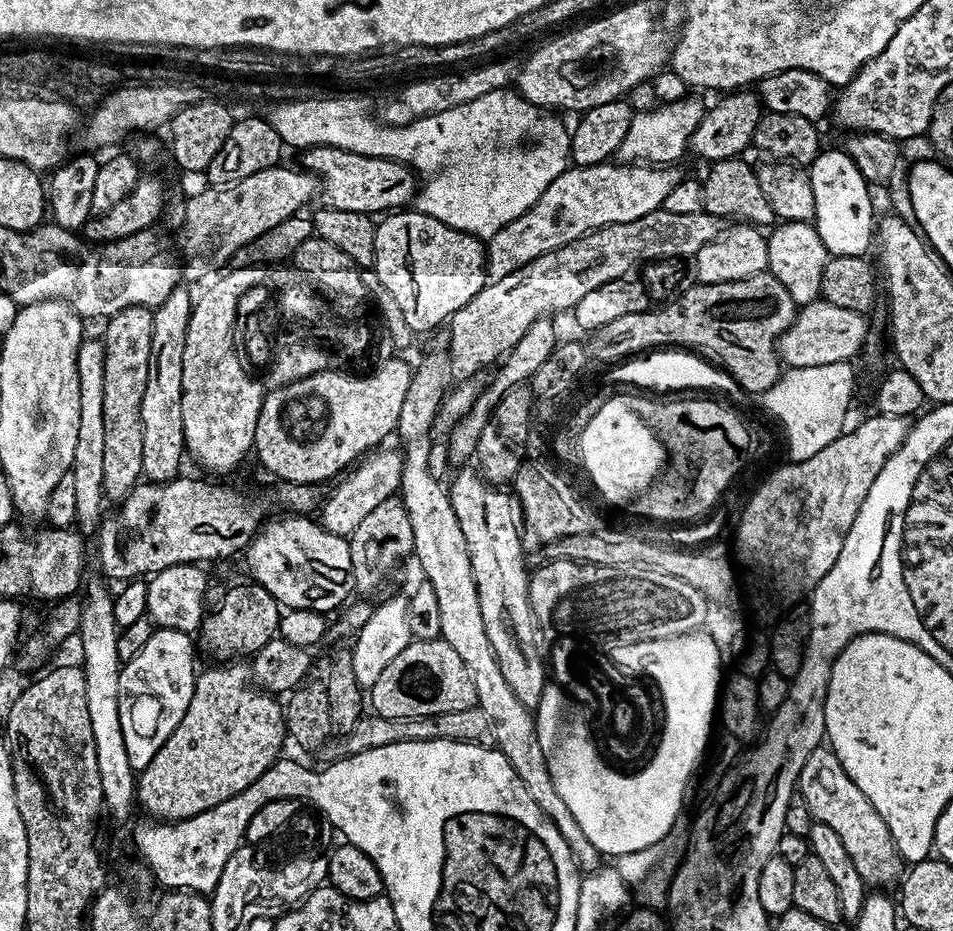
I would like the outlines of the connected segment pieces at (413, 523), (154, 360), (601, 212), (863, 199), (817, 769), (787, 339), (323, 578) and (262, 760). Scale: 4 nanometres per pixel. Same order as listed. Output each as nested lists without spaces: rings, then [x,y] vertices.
[[[440,350],[422,357],[420,365],[412,368],[410,390],[406,390],[402,414],[396,423],[395,435],[400,436],[404,443],[404,469],[398,495],[406,506],[406,514],[410,514],[410,526],[414,530],[414,560],[420,563],[428,579],[430,595],[438,600],[440,635],[450,646],[454,646],[454,650],[458,650],[458,658],[466,662],[466,670],[474,682],[476,703],[486,710],[486,718],[490,718],[490,726],[494,726],[496,748],[504,755],[506,762],[510,762],[522,786],[526,786],[526,794],[538,802],[538,810],[542,810],[542,814],[546,814],[546,818],[558,826],[558,834],[566,838],[566,846],[570,846],[570,854],[576,859],[576,867],[581,873],[587,874],[601,867],[602,853],[596,849],[594,842],[590,842],[590,838],[586,838],[582,826],[578,826],[574,814],[570,814],[566,802],[562,802],[562,794],[558,794],[554,787],[546,754],[542,754],[542,742],[538,742],[533,713],[522,706],[518,698],[514,698],[514,690],[510,690],[506,678],[502,678],[502,670],[498,670],[498,658],[490,646],[490,638],[486,638],[486,626],[482,622],[482,606],[478,602],[476,580],[472,577],[466,534],[462,534],[458,514],[454,514],[445,481],[434,479],[430,475],[430,466],[426,466],[430,458],[430,446],[434,442],[434,436],[431,436],[432,423],[437,423],[440,406],[453,380],[447,351]]]
[[[181,286],[153,311],[154,338],[150,338],[150,374],[146,374],[146,390],[142,393],[142,476],[153,484],[164,484],[181,475],[180,463],[186,460],[184,427],[182,426],[182,350],[186,350],[186,330],[194,303],[193,293]]]
[[[605,162],[577,168],[569,166],[566,171],[546,190],[542,190],[542,198],[526,210],[514,222],[502,226],[498,234],[494,234],[491,240],[486,244],[486,272],[492,280],[506,278],[506,274],[514,274],[518,266],[526,266],[534,258],[546,254],[550,250],[558,250],[558,246],[566,246],[574,242],[578,237],[584,236],[587,232],[593,232],[596,228],[610,226],[618,222],[634,222],[634,218],[642,218],[651,212],[659,212],[663,209],[664,199],[681,179],[681,173],[675,172],[672,166],[649,166],[647,163],[623,163],[623,162]]]
[[[821,151],[807,169],[810,186],[814,186],[816,210],[815,226],[818,238],[832,256],[863,256],[874,244],[874,216],[872,220],[872,192],[858,166],[847,151]]]
[[[818,747],[810,754],[810,758],[806,758],[806,766],[802,766],[800,771],[798,790],[802,798],[806,798],[813,821],[831,826],[838,833],[838,838],[842,838],[842,846],[846,846],[846,854],[850,854],[865,885],[884,890],[887,884],[895,885],[901,879],[902,861],[890,838],[886,822],[882,822],[882,814],[878,814],[878,810],[870,806],[870,798],[866,798],[866,794],[854,786],[850,774],[846,774],[831,747]]]
[[[823,298],[803,305],[797,311],[796,321],[780,335],[778,351],[781,361],[788,368],[805,368],[806,366],[830,366],[830,362],[855,361],[855,356],[861,355],[866,334],[870,327],[870,320],[865,313],[846,310],[846,306],[834,306]]]
[[[288,514],[285,517],[285,520],[269,519],[248,545],[246,557],[248,572],[252,575],[249,577],[261,584],[285,609],[305,608],[331,614],[354,592],[347,539],[330,534],[307,515]]]
[[[220,662],[215,665],[217,668],[208,668],[199,673],[196,678],[196,689],[190,698],[190,706],[186,710],[186,714],[182,718],[182,722],[178,722],[178,726],[174,726],[174,730],[170,734],[170,738],[166,738],[166,742],[162,742],[162,746],[158,750],[158,754],[154,754],[154,758],[150,758],[150,762],[145,768],[139,769],[138,779],[136,782],[136,798],[135,803],[140,804],[149,812],[151,819],[156,822],[175,822],[185,820],[191,816],[202,814],[206,810],[210,810],[214,806],[218,806],[222,802],[226,802],[226,798],[230,798],[234,794],[238,794],[242,790],[246,790],[246,786],[250,786],[250,782],[254,782],[254,778],[258,778],[258,774],[262,774],[262,770],[266,770],[281,755],[280,747],[286,744],[286,729],[284,726],[284,710],[275,695],[269,694],[261,690],[254,683],[249,665],[244,662]]]

